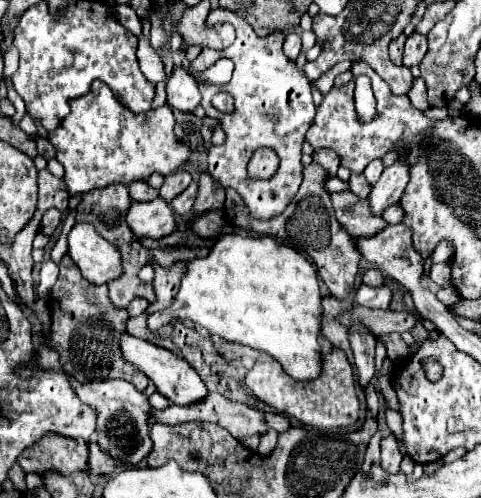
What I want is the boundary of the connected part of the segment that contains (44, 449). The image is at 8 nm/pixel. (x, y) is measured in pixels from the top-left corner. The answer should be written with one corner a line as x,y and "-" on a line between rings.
46,433
32,447
24,449
18,457
18,465
26,473
58,471
70,475
84,471
88,459
88,443
84,439
72,439
58,433

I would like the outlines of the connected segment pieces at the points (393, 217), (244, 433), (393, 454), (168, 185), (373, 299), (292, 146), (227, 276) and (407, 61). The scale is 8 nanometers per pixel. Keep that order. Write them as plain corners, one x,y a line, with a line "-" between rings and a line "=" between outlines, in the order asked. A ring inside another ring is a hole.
392,205
385,209
384,213
382,214
383,219
388,224
398,224
402,221
404,216
403,209
398,205
=
208,393
202,401
196,401
194,405
170,405
168,409
160,411
150,407
148,411
148,425
152,423
166,423
166,425
180,425
180,423
188,423
188,421
208,421
208,423
216,423
222,429
226,429
228,433
232,433
236,439
244,439
250,437
254,433
266,433
268,427
262,421
262,413
256,407
238,403
238,401
230,401
226,397
222,397
220,393
=
394,435
382,437
382,469
388,473
398,473
400,471
400,461
402,453
398,449
398,441
=
178,169
176,173
164,177
164,185
160,187
160,197
164,197
166,201
172,201
190,185
190,181
192,181
192,175
184,169
=
362,283
354,293
354,303
370,309
388,309
390,299
392,299
392,291
386,285
380,289
372,289
=
212,9
208,19
208,25
214,23
232,23
236,29
236,41
222,51
202,47
202,51
196,61
190,63
190,70
197,78
200,93
202,93
202,107
210,117
218,117
222,121
222,129
226,133
224,145
212,145
208,149
208,171
214,179
218,179
224,187
232,187
238,191
238,195
244,199
250,217
254,219
272,219
294,201
294,195
300,189
302,183
302,141
304,135
314,119
316,107
312,101
310,81
304,77
298,67
288,61
282,53
284,33
276,31
268,37
258,37
254,29
240,19
236,13
226,9
-
228,58
234,61
234,75
228,85
208,85
199,79
198,75
212,66
217,60
-
220,91
226,91
234,99
234,111
222,113
212,105
212,97
-
258,149
272,149
278,159
280,167
270,179
252,179
248,175
248,163
=
236,233
220,235
206,257
196,257
186,263
182,285
174,303
168,309
150,315
147,319
148,329
156,333
174,317
190,319
196,327
204,327
224,341
242,343
270,353
294,379
308,381
318,377
320,373
318,335
322,331
322,305
316,271
302,253
284,245
276,237
242,237
=
412,33
412,35
406,39
406,47
404,47
404,65
406,65
406,67
418,65
418,63
422,61
424,53
426,53
426,35

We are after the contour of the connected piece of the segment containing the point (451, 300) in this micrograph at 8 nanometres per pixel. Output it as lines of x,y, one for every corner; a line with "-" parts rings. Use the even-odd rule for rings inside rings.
446,285
446,287
442,287
442,289
438,291
438,299
440,299
444,305
452,307
452,305
460,299
460,295
456,293
456,289
454,289
452,285

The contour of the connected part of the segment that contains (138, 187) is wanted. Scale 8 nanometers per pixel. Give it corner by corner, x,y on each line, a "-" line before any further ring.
134,181
130,183
130,197
136,201
150,201
158,197
158,189
150,187
146,181

